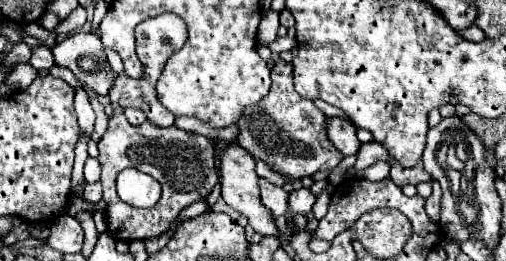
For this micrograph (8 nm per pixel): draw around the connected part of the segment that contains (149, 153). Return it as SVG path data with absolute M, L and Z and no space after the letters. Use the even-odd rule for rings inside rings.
M113 115L109 119L109 127L99 141L99 163L101 163L101 183L103 183L103 201L107 201L107 221L109 233L119 241L133 241L133 239L149 239L159 237L165 233L181 209L187 205L205 199L219 181L215 169L215 149L213 141L183 131L175 125L171 127L157 127L145 121L139 127L133 127L125 115ZM125 167L135 167L153 179L157 179L163 187L161 199L149 207L139 209L129 203L121 203L115 191L115 179Z

